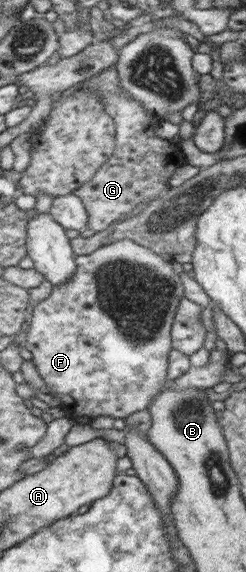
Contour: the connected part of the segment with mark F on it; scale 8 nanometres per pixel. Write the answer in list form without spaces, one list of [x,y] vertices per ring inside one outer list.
[[[124,239],[103,245],[87,256],[77,257],[78,270],[74,278],[69,280],[67,284],[54,287],[52,293],[34,305],[31,323],[29,324],[29,333],[27,334],[26,348],[32,354],[38,373],[43,378],[47,387],[50,387],[50,394],[59,397],[61,400],[69,400],[77,406],[81,406],[81,414],[89,414],[89,416],[111,416],[113,418],[127,418],[133,412],[144,410],[147,405],[153,401],[153,397],[161,391],[168,388],[170,383],[167,381],[167,367],[169,366],[169,353],[171,352],[172,339],[171,328],[173,319],[179,306],[179,301],[183,294],[183,283],[179,279],[180,276],[175,274],[172,259],[161,258],[158,256],[158,248],[143,247],[135,242]]]

